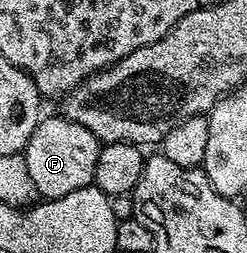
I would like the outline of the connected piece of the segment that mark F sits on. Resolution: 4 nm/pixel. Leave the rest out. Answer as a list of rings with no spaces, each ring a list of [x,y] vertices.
[[[47,116],[38,121],[23,155],[38,195],[44,199],[53,199],[93,184],[100,149],[100,141],[86,127],[62,116]]]

